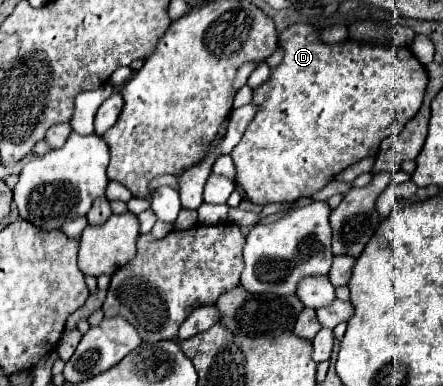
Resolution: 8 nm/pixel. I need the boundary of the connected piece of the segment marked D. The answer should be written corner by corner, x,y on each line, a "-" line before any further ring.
291,24
279,34
283,50
281,64
273,70
267,82
253,90
257,114
247,126
241,142
231,150
235,164
235,182
245,190
253,204
295,202
321,190
331,176
351,164
375,156
383,138
397,134
407,120
421,108
427,72
415,60
409,46
375,44
347,38
337,44
321,40
321,28
315,24

